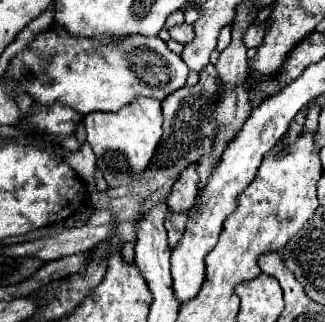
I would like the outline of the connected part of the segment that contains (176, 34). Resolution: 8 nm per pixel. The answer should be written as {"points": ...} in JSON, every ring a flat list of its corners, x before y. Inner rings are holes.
{"points":[[181,23,181,25,173,27,173,29,169,29,169,33,171,33,171,39,173,39,173,41,177,41,177,43,181,43,181,45,191,43,191,41,193,41,193,37,195,37,193,27,191,27,191,25,187,25,187,23]]}

